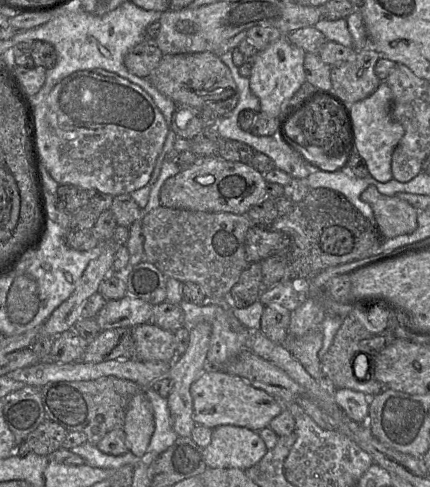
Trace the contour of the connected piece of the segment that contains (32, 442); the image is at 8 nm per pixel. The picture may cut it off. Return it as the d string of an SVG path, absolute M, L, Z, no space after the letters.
M46 419L16 449L20 455L51 455L63 447L68 431L58 423Z

